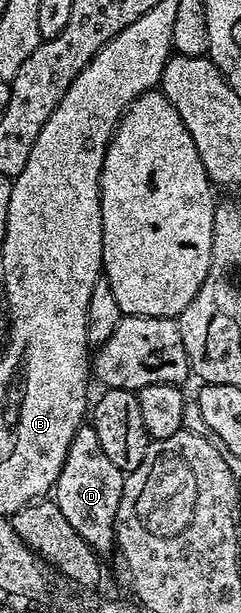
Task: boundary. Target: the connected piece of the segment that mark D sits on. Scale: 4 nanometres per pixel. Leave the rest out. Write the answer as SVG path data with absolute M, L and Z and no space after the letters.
M91 424L81 425L70 443L66 463L56 480L54 500L62 515L66 515L70 527L86 539L97 555L105 555L111 549L113 552L116 545L116 516L118 503L122 503L125 476L121 469L110 463L106 451L102 451L102 443L98 443L98 435L94 435Z

